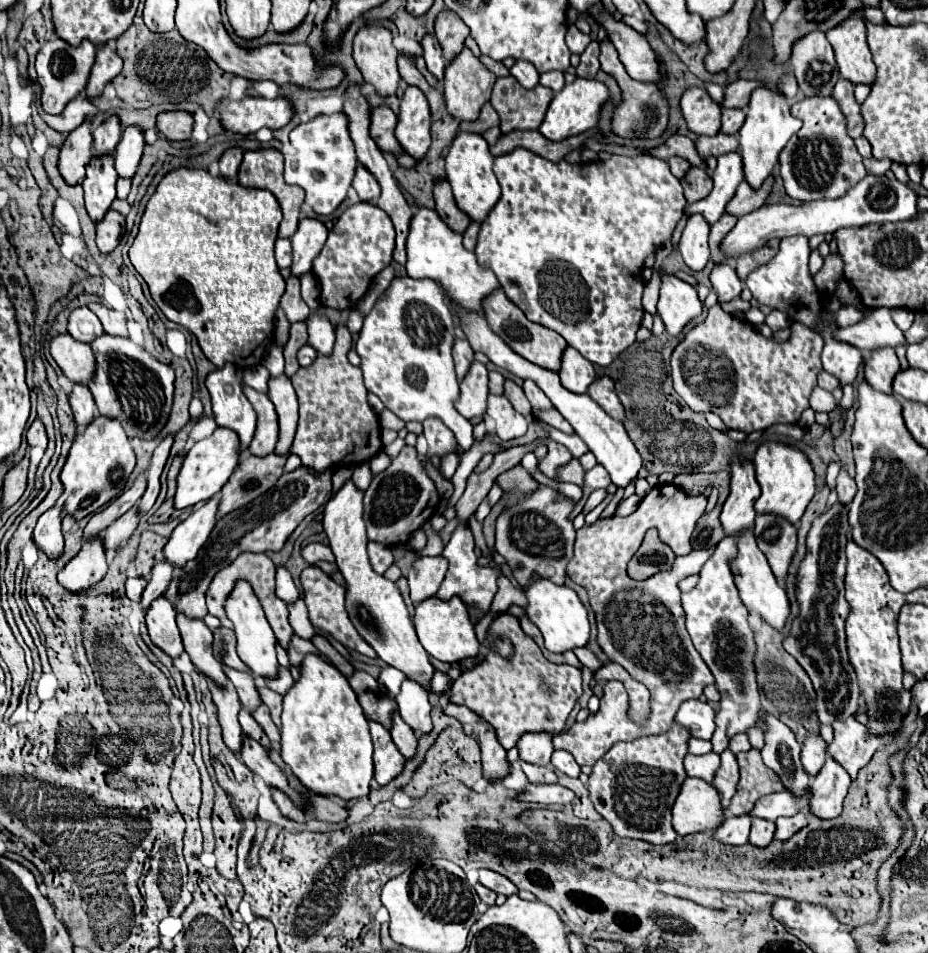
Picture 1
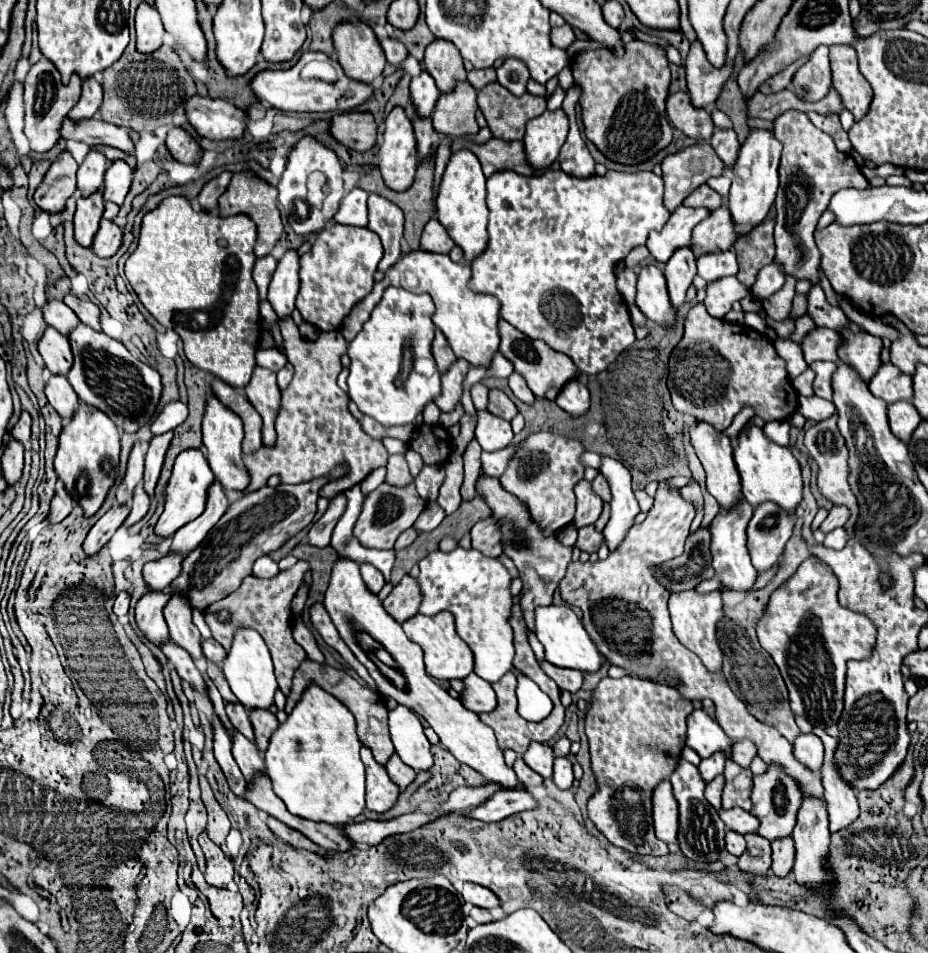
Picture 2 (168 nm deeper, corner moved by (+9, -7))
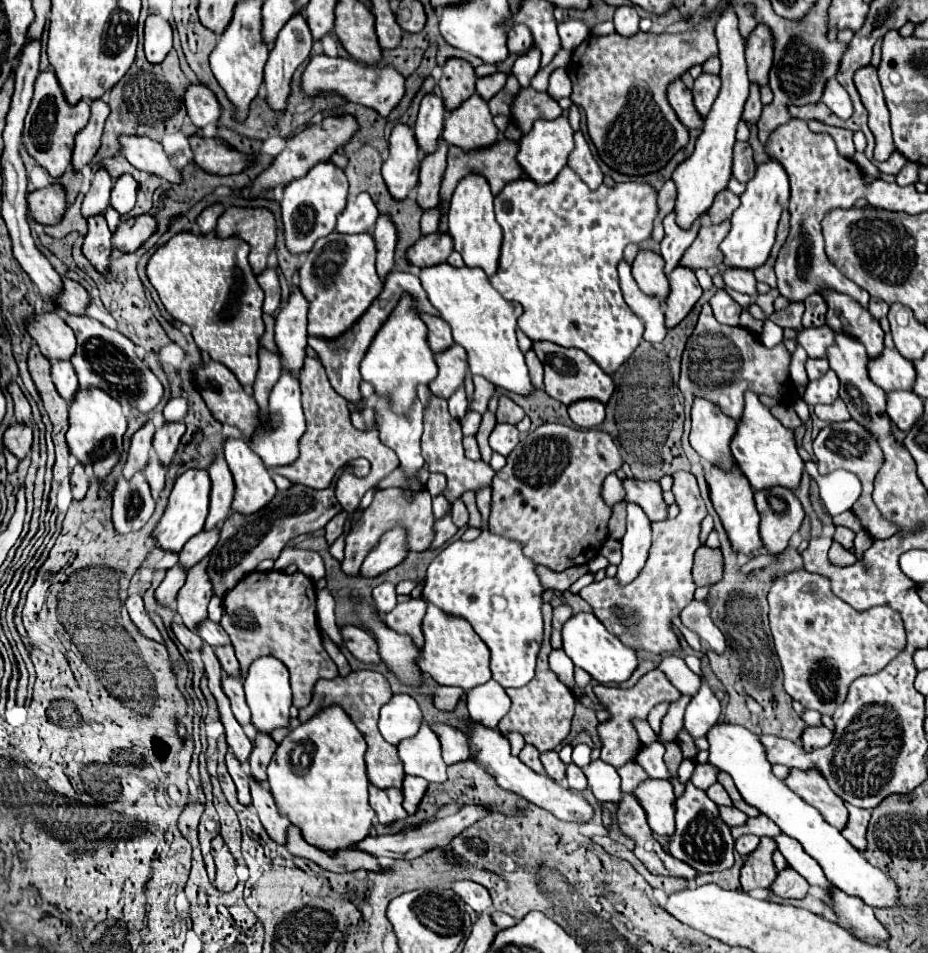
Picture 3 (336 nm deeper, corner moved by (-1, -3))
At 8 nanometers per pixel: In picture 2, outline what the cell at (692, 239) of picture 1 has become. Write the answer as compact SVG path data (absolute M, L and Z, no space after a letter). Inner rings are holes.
M682 247L670 257L664 269L668 295L674 309L678 309L686 301L686 289L690 287L694 275L696 275L696 259L692 251L688 251L688 247Z

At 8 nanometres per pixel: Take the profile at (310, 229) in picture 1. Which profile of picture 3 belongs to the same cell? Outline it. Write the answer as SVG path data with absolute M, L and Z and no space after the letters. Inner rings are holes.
M292 287L290 299L286 307L276 315L276 343L280 349L280 359L286 369L298 375L304 363L304 347L306 347L306 313L308 299L302 297L300 287Z

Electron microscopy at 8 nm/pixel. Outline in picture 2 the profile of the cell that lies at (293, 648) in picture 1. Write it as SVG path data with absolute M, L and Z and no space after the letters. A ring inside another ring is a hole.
M306 659L302 665L300 665L300 671L296 671L294 675L294 683L292 683L292 691L288 695L288 701L286 701L286 715L290 715L290 711L294 709L294 705L300 701L302 693L306 687L310 685L318 685L322 687L324 691L328 691L330 695L334 695L338 701L342 701L350 713L354 715L356 719L356 731L358 731L358 737L362 741L362 745L366 745L368 749L372 749L374 753L374 759L384 767L388 763L388 759L392 757L394 753L394 747L392 747L392 741L390 741L390 735L388 735L388 711L382 703L382 695L378 695L374 689L370 687L364 687L360 685L356 679L352 679L348 673L344 671L338 671L334 667L328 667L328 665L320 665L320 663L314 663L310 659Z

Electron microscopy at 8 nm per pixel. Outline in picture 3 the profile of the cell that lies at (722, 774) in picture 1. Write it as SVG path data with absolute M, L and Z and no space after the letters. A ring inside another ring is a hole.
M714 783L706 793L708 793L708 797L710 797L714 803L718 803L718 805L732 805L730 795L726 793L726 789L724 789L720 783Z

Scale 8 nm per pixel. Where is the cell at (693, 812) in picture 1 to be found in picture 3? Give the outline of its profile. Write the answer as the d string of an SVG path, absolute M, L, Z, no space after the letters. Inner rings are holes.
M646 779L634 789L634 795L646 809L648 823L656 835L674 833L674 803L676 795L672 783L666 779Z

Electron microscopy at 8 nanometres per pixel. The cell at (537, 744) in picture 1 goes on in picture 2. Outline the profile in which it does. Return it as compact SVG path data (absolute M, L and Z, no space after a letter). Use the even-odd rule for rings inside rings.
M532 743L532 747L524 753L524 761L530 769L540 773L544 779L552 777L552 763L554 763L554 753L550 745L546 743Z

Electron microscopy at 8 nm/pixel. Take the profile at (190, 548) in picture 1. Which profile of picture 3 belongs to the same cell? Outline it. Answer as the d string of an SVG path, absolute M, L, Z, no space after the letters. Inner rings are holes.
M218 457L210 465L208 473L212 479L212 491L210 491L210 513L208 513L204 531L210 531L210 527L222 525L222 521L230 515L230 503L234 499L234 481L224 457Z

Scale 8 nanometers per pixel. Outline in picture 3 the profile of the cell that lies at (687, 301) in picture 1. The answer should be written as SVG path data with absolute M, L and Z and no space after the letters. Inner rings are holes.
M638 251L634 263L632 263L632 277L638 283L640 291L656 297L660 303L668 299L670 293L670 283L664 273L664 263L662 257L654 251Z

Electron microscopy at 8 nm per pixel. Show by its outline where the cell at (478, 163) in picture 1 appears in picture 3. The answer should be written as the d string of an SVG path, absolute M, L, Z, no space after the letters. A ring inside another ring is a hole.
M466 175L454 189L448 209L448 233L454 239L454 249L462 255L468 267L482 267L486 275L492 275L498 267L502 229L494 217L494 195L490 183L482 175Z

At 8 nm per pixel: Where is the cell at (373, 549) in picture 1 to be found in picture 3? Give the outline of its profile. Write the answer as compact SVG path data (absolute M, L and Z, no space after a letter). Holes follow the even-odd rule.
M384 581L380 585L374 587L372 591L372 597L374 597L374 603L378 607L380 613L388 613L394 605L396 605L396 591L394 591L394 583L390 581Z

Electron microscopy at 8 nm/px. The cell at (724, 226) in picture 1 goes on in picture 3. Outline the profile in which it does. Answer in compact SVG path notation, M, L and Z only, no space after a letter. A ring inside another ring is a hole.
M720 271L726 287L736 289L740 293L756 295L756 279L752 271Z

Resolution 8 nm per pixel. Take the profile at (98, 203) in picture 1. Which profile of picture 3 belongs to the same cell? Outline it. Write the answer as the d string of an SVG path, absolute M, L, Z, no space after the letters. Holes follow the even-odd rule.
M94 215L88 219L88 233L84 237L84 247L82 253L90 259L90 263L104 273L108 269L108 255L112 249L110 243L110 229L104 219L104 215Z

